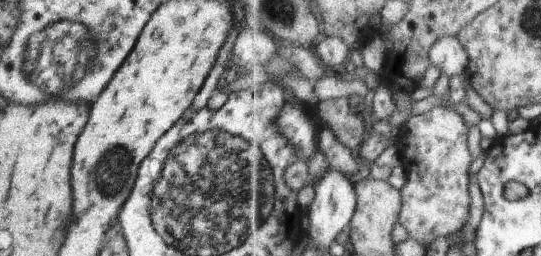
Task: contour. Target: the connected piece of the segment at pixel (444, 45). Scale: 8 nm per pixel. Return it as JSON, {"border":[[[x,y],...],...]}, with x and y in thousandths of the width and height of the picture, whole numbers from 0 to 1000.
{"border":[[[850,141],[817,145],[797,195],[797,242],[821,285],[850,297],[867,281],[871,219]]]}

